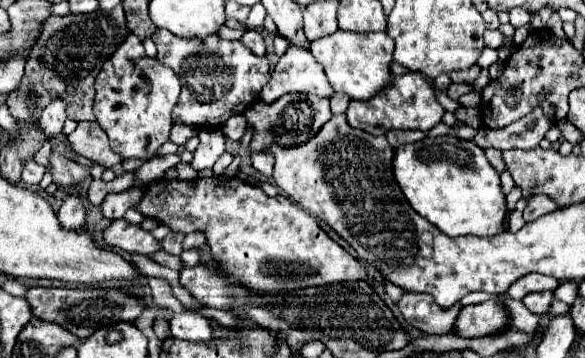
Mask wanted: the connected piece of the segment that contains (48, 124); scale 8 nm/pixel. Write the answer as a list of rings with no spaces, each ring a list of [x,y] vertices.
[[[62,98],[50,100],[50,104],[42,110],[42,116],[40,116],[40,124],[42,124],[46,136],[62,132],[64,120],[66,120],[66,102]]]

